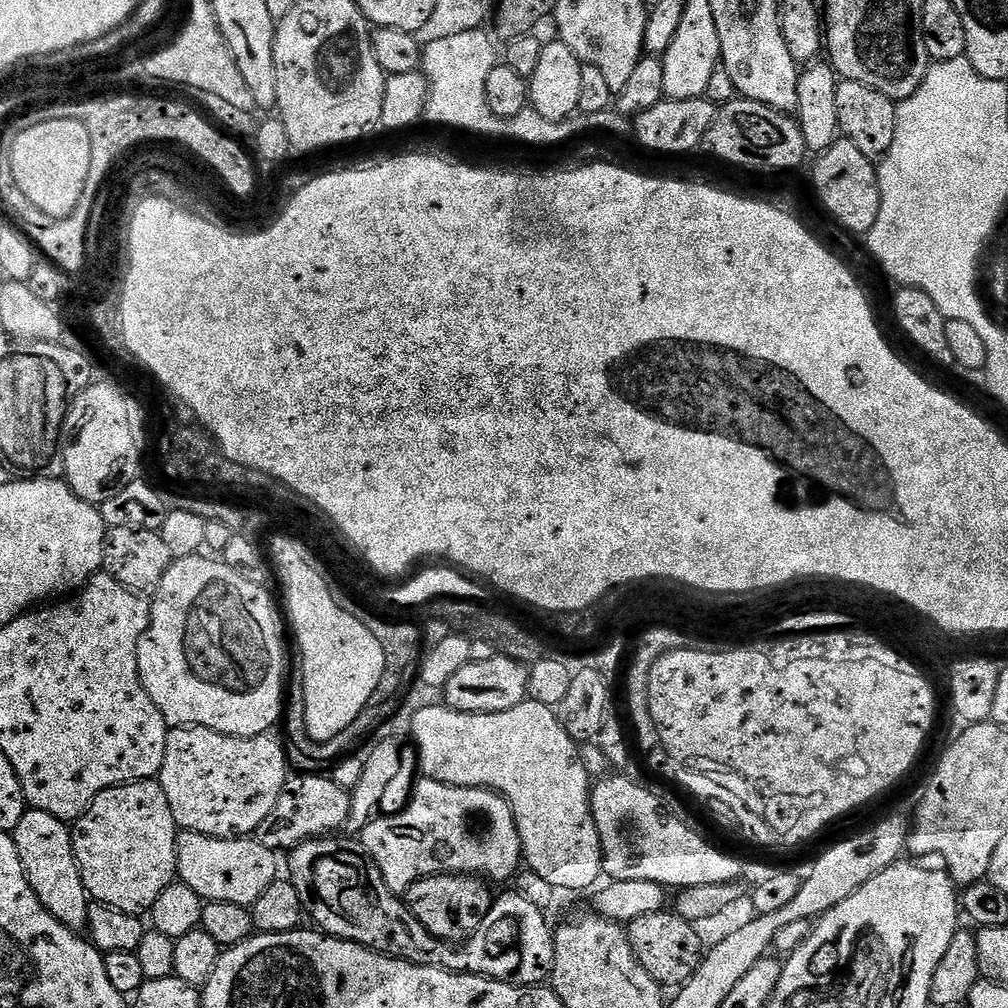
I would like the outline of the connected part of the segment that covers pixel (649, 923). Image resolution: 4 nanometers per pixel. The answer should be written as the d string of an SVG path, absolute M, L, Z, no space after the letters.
M665 910L634 918L626 926L626 931L630 946L640 963L654 970L656 983L665 989L676 990L688 983L706 955L706 943L696 928L699 927L693 921L683 920L675 910Z

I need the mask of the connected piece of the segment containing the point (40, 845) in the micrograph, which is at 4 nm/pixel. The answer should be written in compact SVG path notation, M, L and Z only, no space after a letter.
M33 808L25 811L22 822L18 822L14 839L18 854L22 858L26 878L34 894L38 894L42 906L46 906L46 910L54 914L54 918L58 918L58 922L62 922L67 928L87 929L90 897L80 877L80 867L74 854L69 825L42 810Z

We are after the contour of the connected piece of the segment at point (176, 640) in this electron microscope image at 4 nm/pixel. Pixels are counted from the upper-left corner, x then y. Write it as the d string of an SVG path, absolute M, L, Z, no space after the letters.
M197 554L197 555L194 555L194 556L181 556L181 557L179 557L179 558L176 558L176 559L173 559L173 561L172 561L172 565L171 565L171 566L170 566L170 567L169 567L169 568L168 568L168 569L167 569L167 570L166 570L166 574L165 574L165 575L164 575L164 577L163 577L163 578L162 578L162 582L161 582L161 583L160 583L160 584L159 584L159 585L158 585L158 587L157 587L157 588L156 588L156 590L155 590L155 593L154 593L154 595L153 595L153 596L152 596L152 597L151 597L151 600L150 600L150 607L151 607L151 610L152 610L152 621L150 621L150 622L149 622L149 624L148 624L148 629L146 629L146 630L145 630L145 632L144 632L144 633L143 633L143 634L142 634L142 638L141 638L141 639L140 639L140 641L139 641L139 642L138 642L138 674L139 674L139 675L140 675L140 681L141 681L141 682L142 682L142 686L143 686L143 687L144 687L144 689L145 689L145 690L146 690L146 694L150 694L150 702L154 702L154 706L158 706L158 710L159 710L159 711L160 711L160 713L161 713L161 714L162 714L162 718L163 718L163 719L164 719L164 721L166 721L166 723L167 723L167 724L169 724L169 726L171 726L171 727L172 727L172 728L191 728L191 727L193 727L193 728L209 728L209 729L210 729L210 730L214 730L214 731L215 731L215 732L221 732L221 733L222 733L222 734L226 734L226 735L227 735L227 736L263 736L263 735L265 735L265 734L268 734L268 733L271 733L271 732L272 732L272 731L273 731L273 729L272 729L272 727L274 727L274 726L275 726L275 724L276 724L276 727L277 727L277 725L279 725L279 724L280 724L280 723L281 723L281 720L282 720L282 709L283 709L283 708L284 708L284 707L285 707L285 704L286 704L286 675L285 675L285 676L284 676L284 628L285 628L285 632L286 632L286 624L285 624L285 621L284 621L284 620L283 620L283 619L282 619L282 612L281 612L281 609L280 609L280 608L279 608L279 607L278 607L278 604L277 604L277 608L278 608L278 609L276 609L276 604L275 604L275 602L274 602L274 601L272 601L272 596L271 596L271 594L270 594L270 593L271 593L271 591L269 591L269 589L268 589L268 588L263 588L263 587L262 587L262 586L258 586L258 585L257 585L257 584L255 584L255 583L254 583L254 582L250 582L250 581L248 581L248 579L247 579L247 578L242 578L242 574L238 574L238 570L234 570L234 569L233 569L233 568L231 568L231 566L229 566L229 565L228 565L228 564L225 564L225 563L224 563L224 561L223 561L223 559L220 559L220 558L213 558L213 557L212 557L212 556L211 556L211 555L208 555L208 554Z

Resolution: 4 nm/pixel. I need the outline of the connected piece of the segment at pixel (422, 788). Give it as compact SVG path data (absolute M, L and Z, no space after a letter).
M420 778L412 792L412 801L397 816L377 815L364 827L364 851L378 866L386 886L397 894L407 893L414 882L428 876L449 874L475 874L485 881L508 880L522 868L522 849L516 819L508 801L490 788L463 788L450 786L437 780Z

